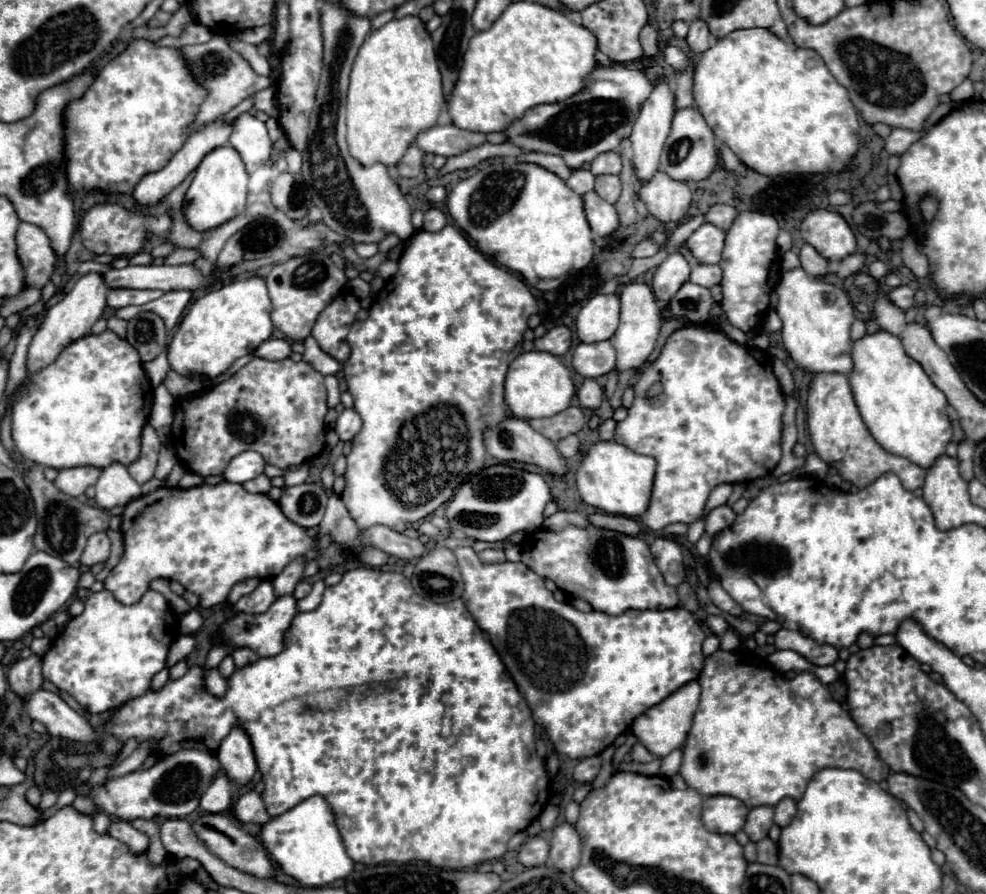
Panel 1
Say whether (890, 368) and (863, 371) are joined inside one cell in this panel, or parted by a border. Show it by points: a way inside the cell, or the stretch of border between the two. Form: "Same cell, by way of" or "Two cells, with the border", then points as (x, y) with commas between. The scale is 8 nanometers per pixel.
Same cell, by way of (876, 371)

